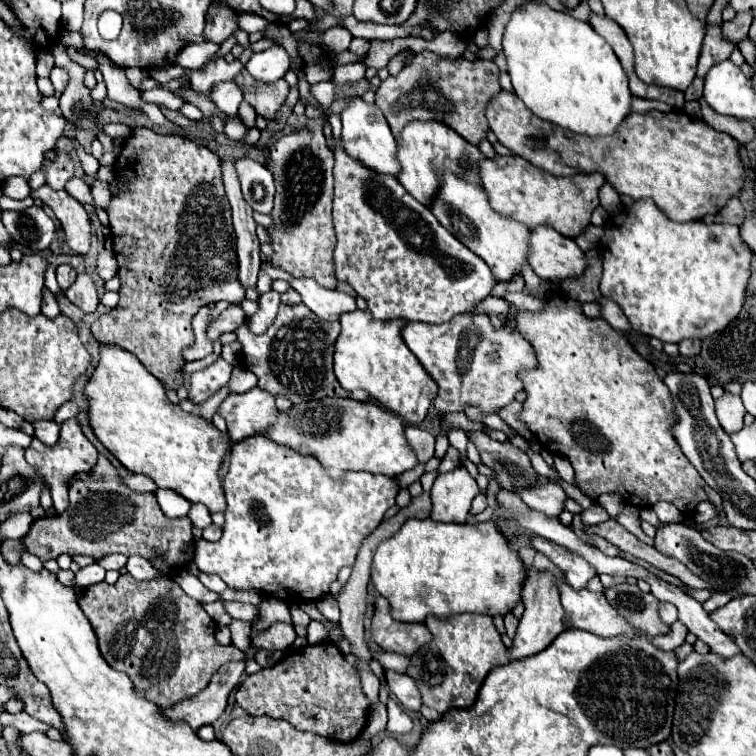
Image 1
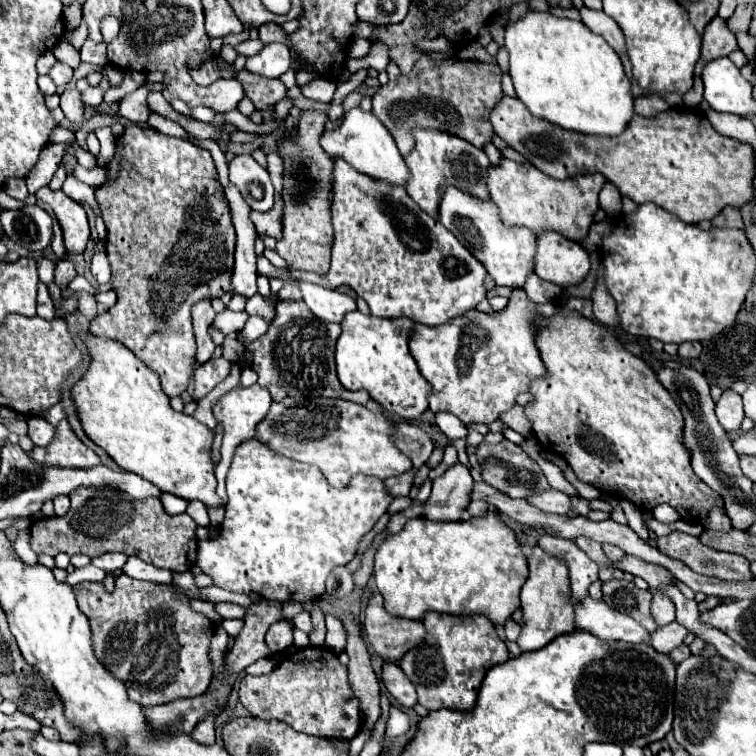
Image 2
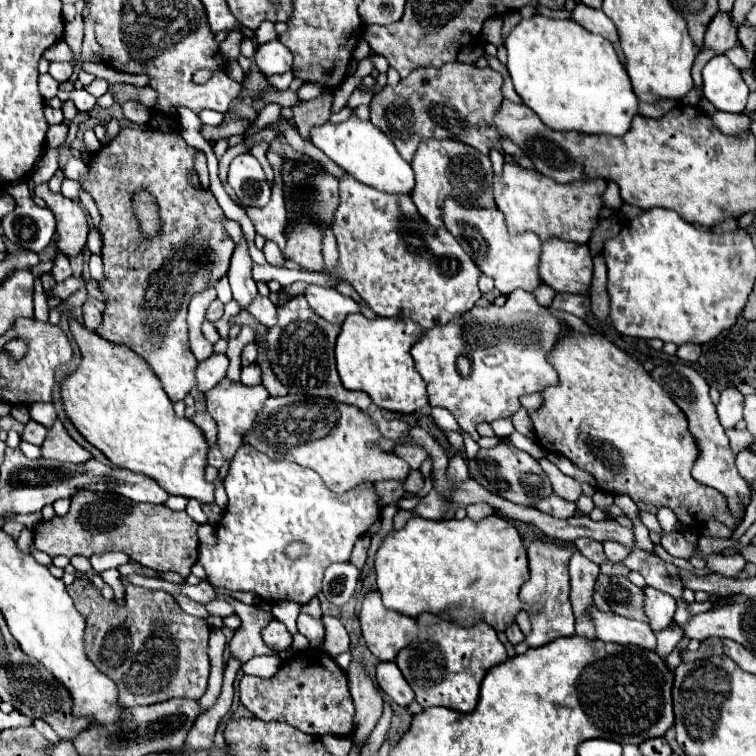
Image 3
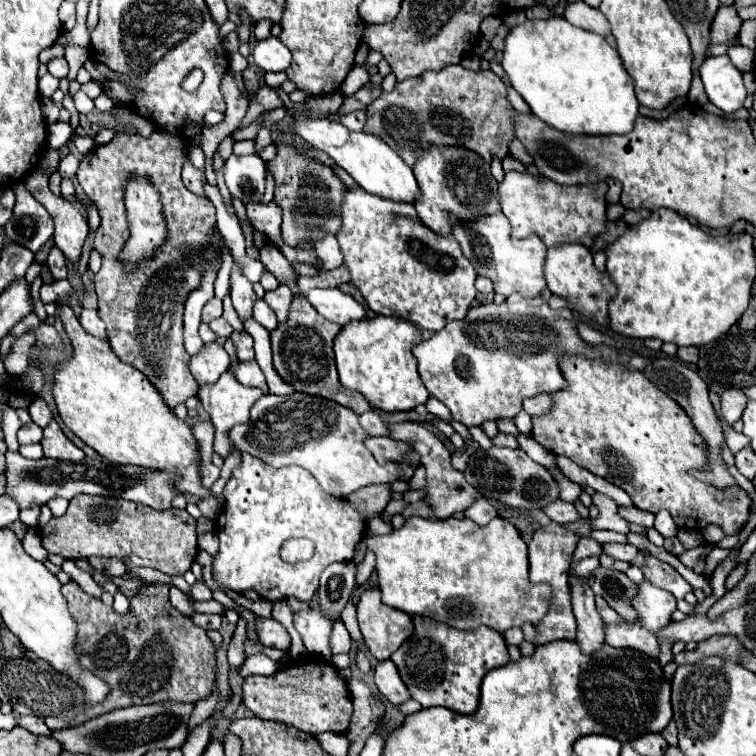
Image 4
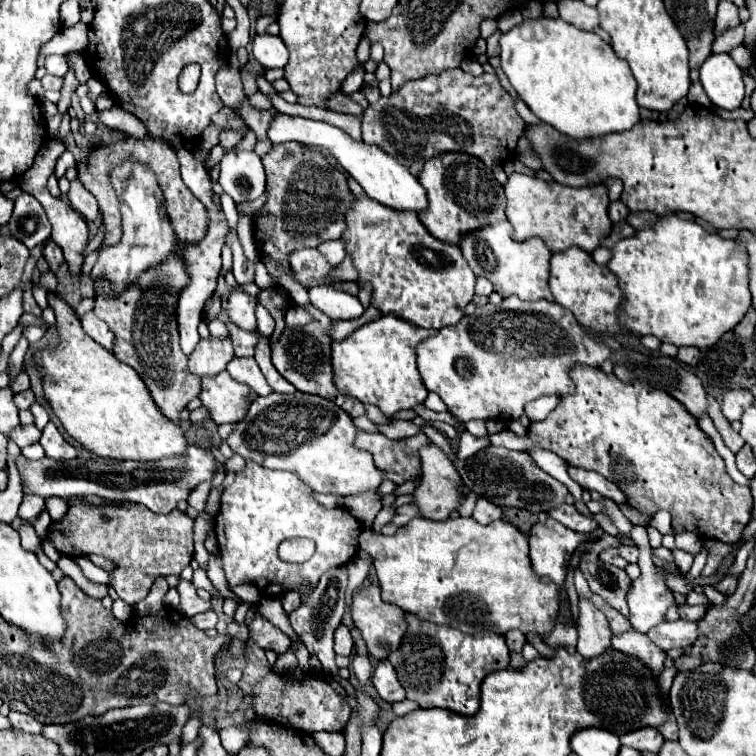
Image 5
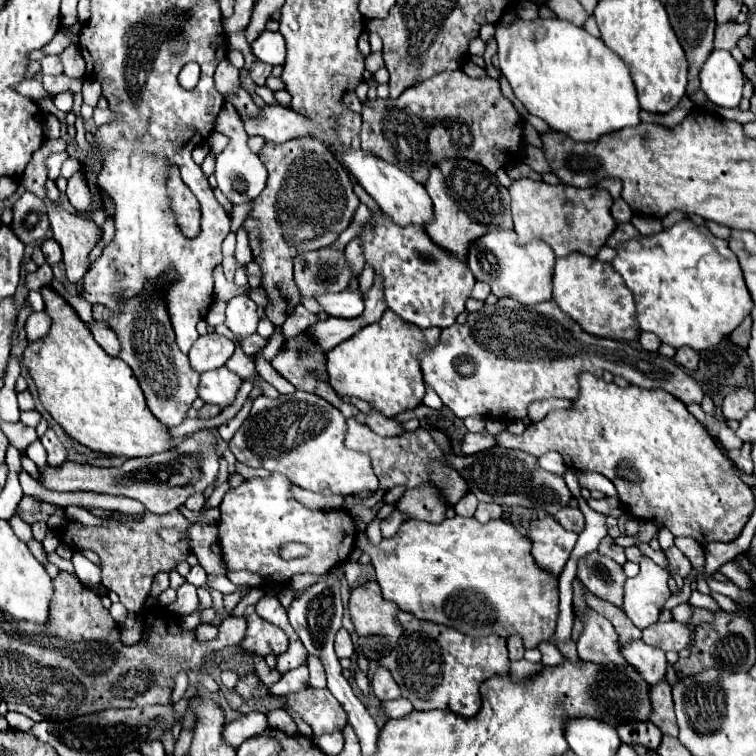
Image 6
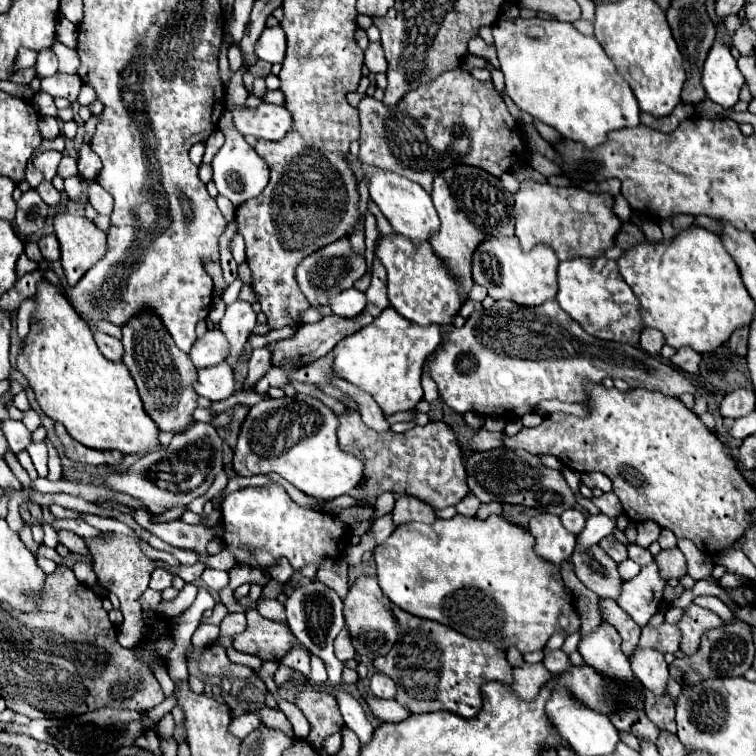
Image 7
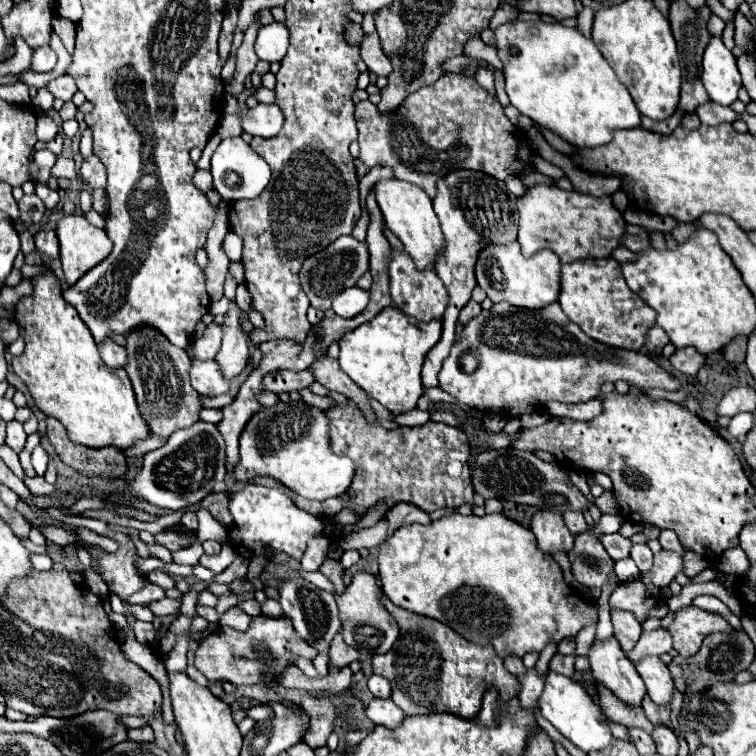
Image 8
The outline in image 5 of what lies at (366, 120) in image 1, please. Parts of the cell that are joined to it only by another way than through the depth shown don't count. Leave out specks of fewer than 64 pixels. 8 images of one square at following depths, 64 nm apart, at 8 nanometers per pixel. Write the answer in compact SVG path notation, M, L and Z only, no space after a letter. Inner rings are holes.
M280 114L270 124L268 138L274 144L294 140L294 142L300 142L304 146L312 146L312 148L318 148L322 152L328 152L364 188L364 192L370 198L374 198L374 200L378 200L378 202L382 202L390 208L396 208L396 210L422 210L426 206L426 190L420 186L418 178L412 176L410 170L398 162L398 158L392 158L390 154L380 150L376 144L368 144L364 140L354 140L350 134L346 134L344 130L340 130L332 124Z

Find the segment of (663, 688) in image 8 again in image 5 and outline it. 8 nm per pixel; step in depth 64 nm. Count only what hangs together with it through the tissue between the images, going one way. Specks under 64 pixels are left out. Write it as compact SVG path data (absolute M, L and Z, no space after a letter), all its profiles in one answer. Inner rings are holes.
M628 630L622 634L612 634L612 648L640 658L658 676L664 670L666 652L660 650L644 632Z

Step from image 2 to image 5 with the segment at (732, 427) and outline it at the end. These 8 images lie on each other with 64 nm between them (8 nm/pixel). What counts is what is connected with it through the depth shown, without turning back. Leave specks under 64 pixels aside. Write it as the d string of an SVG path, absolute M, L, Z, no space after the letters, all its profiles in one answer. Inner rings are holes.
M734 388L734 390L728 390L722 398L722 414L734 422L734 420L740 420L744 410L754 402L752 394L748 390L742 390L742 388Z

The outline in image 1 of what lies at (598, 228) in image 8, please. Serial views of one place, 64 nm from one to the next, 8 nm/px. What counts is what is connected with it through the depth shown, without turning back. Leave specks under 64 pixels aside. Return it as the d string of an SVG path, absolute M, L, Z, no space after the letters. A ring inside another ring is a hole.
M496 156L492 160L484 158L478 162L478 174L496 212L516 218L530 230L540 224L552 226L568 238L576 238L590 224L592 210L598 206L598 190L606 182L598 172L571 177L552 176L532 166L532 162L524 160L522 156Z

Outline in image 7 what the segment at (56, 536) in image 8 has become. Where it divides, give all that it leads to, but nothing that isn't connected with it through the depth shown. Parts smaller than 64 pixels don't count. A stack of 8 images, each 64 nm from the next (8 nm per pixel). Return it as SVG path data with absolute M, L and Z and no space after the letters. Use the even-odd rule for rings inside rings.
M60 530L58 531L59 543L66 546L70 551L79 553L82 555L89 555L92 557L88 548L82 538L77 536L72 531Z

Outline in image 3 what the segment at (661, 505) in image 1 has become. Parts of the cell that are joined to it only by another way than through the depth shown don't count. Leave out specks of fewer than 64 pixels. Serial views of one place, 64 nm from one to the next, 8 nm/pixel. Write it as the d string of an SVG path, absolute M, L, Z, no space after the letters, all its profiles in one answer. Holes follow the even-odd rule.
M666 506L660 508L656 516L658 516L658 522L660 522L664 534L666 534L666 532L672 532L672 530L678 528L678 518L676 518L676 514L674 514L670 508L666 508Z

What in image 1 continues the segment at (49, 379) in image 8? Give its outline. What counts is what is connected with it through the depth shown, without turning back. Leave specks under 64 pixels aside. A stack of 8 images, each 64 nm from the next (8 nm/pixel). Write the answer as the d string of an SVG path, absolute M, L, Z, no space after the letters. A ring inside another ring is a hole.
M100 346L100 362L84 392L90 402L90 424L94 428L94 434L130 472L150 476L158 484L158 488L172 488L192 504L204 504L212 514L226 510L220 468L232 448L228 434L220 432L210 420L204 420L198 414L184 412L180 406L172 404L164 392L162 382L152 376L134 354L124 352L116 346Z

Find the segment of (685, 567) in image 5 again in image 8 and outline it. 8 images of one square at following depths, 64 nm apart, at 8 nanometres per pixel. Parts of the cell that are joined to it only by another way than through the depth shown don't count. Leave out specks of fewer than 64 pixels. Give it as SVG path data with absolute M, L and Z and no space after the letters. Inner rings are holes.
M660 550L658 554L654 554L652 578L658 588L668 586L680 572L682 572L682 556L678 552Z

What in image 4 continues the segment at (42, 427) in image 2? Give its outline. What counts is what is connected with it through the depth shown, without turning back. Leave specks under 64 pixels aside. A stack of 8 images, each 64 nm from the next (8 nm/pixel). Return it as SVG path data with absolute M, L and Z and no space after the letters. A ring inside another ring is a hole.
M30 422L18 430L18 442L20 444L36 444L40 440L42 440L42 428L34 422Z

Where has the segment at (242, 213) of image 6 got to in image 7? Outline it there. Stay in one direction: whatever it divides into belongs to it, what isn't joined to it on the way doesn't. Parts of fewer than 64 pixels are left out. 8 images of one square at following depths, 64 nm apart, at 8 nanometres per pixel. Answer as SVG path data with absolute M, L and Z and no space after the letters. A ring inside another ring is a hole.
M235 220L230 222L219 240L220 264L223 272L223 278L227 286L230 286L238 277L238 264L233 260L233 257L228 249L228 243L237 234L237 224Z

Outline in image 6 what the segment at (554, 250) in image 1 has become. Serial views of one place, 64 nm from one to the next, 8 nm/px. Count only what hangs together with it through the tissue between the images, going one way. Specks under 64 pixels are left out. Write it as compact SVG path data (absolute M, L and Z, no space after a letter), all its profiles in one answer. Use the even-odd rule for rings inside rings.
M568 254L564 258L556 258L552 290L556 304L588 334L614 340L634 340L638 336L632 292L626 290L622 276L610 264L602 264L586 254Z

